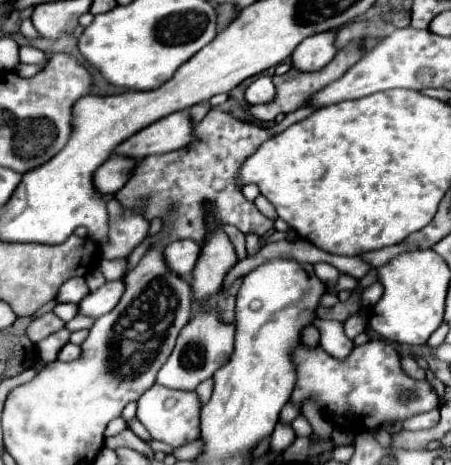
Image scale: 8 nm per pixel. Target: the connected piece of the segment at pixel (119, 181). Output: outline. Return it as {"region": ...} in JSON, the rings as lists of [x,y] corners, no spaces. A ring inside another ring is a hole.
{"region":[[[113,155],[111,159],[107,159],[93,175],[93,185],[101,195],[115,195],[117,189],[121,189],[125,185],[125,181],[129,181],[131,171],[135,167],[135,161],[129,157],[119,157]]]}

